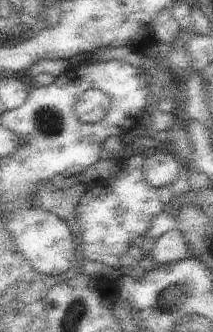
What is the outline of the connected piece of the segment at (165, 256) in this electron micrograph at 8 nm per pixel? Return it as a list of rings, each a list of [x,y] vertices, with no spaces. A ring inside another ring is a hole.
[[[174,228],[154,241],[149,259],[157,264],[178,263],[181,259],[194,256],[189,250],[183,233]]]

